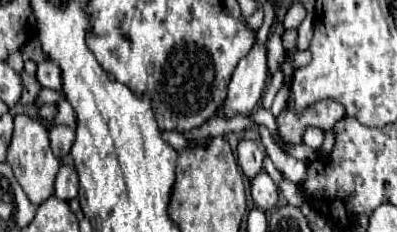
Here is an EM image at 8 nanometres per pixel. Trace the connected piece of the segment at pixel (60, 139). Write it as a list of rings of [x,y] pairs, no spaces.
[[[53,126],[49,130],[49,138],[51,138],[53,154],[57,158],[65,158],[65,156],[69,156],[71,146],[75,142],[75,130],[69,126]]]

